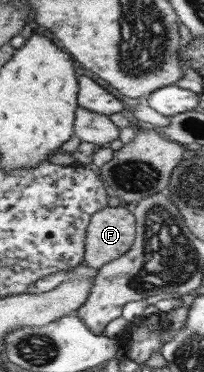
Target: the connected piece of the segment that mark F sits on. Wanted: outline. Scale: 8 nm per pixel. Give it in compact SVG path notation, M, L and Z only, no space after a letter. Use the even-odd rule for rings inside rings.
M106 206L89 223L89 250L83 264L99 269L131 248L135 236L135 216L125 207Z

